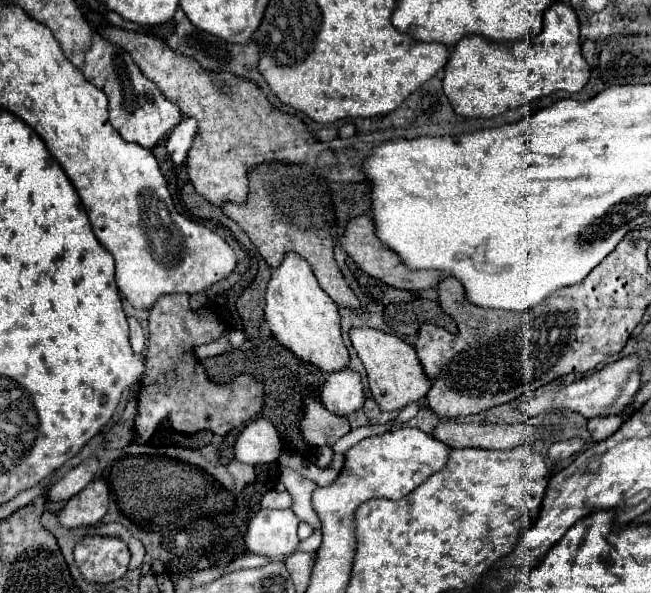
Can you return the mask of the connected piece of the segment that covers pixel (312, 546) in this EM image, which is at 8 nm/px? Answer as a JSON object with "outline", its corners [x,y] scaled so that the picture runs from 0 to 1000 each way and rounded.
{"outline":[[[482,894],[479,904],[461,917],[461,927],[464,931],[485,931],[492,924],[492,914],[495,914],[495,894]]]}

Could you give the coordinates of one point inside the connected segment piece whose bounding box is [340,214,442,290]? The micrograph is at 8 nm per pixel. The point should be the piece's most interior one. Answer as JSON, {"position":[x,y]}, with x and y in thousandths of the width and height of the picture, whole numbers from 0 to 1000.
{"position":[553,406]}

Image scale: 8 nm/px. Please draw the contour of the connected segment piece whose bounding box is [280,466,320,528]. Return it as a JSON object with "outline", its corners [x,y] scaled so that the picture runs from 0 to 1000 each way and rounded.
{"outline":[[[430,786],[430,813],[439,820],[439,826],[452,840],[449,863],[461,877],[473,880],[479,890],[492,890],[492,877],[488,877],[478,848],[479,831],[487,818],[473,806],[467,806],[464,799],[458,799],[452,789],[442,789],[442,786]]]}

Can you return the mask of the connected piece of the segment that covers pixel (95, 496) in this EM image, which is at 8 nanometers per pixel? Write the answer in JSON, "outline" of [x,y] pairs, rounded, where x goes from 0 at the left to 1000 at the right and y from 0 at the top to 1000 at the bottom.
{"outline":[[[144,809],[98,850],[89,877],[101,890],[144,887],[160,874],[163,860],[166,860],[166,820],[160,809]]]}

